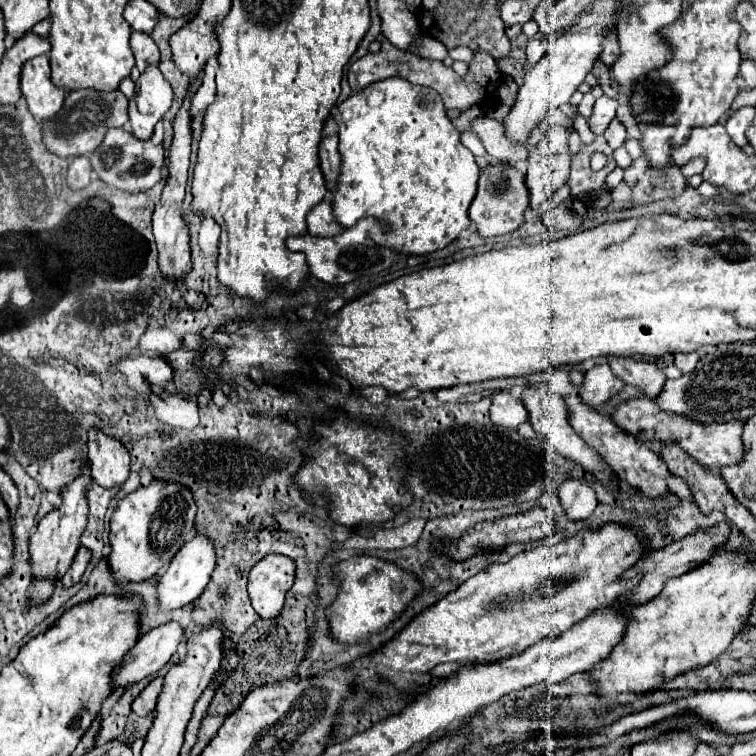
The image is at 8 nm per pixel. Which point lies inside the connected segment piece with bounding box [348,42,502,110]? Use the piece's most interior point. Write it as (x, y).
(479, 86)

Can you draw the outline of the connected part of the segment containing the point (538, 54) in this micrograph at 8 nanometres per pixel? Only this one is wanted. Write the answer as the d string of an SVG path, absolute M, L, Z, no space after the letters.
M544 38L530 40L526 47L526 56L528 61L531 64L536 64L544 57L547 50L548 43Z

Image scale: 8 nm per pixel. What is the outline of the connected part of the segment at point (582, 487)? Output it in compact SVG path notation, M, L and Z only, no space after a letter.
M566 480L558 488L560 504L570 520L586 520L598 506L594 490L582 480Z

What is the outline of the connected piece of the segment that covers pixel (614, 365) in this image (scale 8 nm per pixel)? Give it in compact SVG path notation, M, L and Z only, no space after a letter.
M610 356L608 364L610 364L612 372L616 376L620 376L620 380L624 380L624 384L642 388L644 398L660 396L666 376L662 374L662 370L656 364L638 362L638 360L622 358L622 356Z

